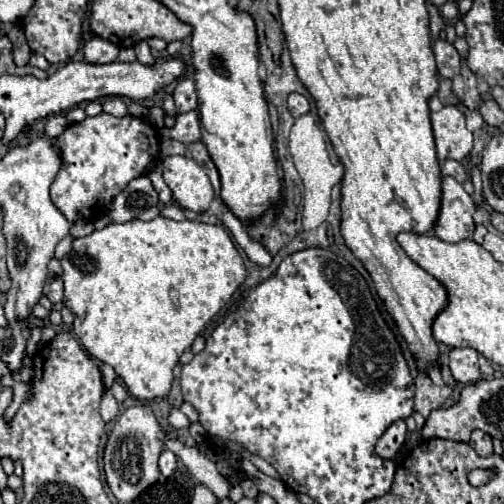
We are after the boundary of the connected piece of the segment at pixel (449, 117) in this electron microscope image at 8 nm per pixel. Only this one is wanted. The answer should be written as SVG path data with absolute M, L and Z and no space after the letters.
M445 106L439 112L431 114L431 124L433 124L433 136L435 136L435 146L437 146L437 158L443 162L447 158L451 160L463 160L469 156L473 148L473 134L465 128L465 114L457 106Z

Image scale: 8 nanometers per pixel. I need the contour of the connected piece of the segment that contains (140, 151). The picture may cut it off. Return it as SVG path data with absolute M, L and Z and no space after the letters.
M101 112L99 116L93 116L93 118L85 118L79 124L69 124L65 128L65 132L57 138L57 144L61 148L63 164L51 184L51 200L71 224L75 224L77 220L93 222L95 218L107 214L109 202L133 178L139 178L147 170L147 166L159 156L159 132L147 120L135 118L135 116L115 118L105 112Z

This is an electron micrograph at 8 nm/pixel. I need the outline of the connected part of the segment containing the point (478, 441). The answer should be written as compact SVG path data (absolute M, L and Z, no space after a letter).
M473 430L473 434L471 434L471 442L469 442L469 444L471 444L473 450L475 450L477 454L481 454L483 458L487 458L487 456L493 454L491 436L485 434L485 432L481 432L481 430Z

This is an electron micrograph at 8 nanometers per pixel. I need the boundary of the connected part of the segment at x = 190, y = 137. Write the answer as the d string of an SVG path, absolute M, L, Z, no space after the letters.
M195 110L179 114L177 122L173 128L163 128L163 136L167 138L175 138L179 142L199 142L201 140L201 122L199 122L199 114Z

